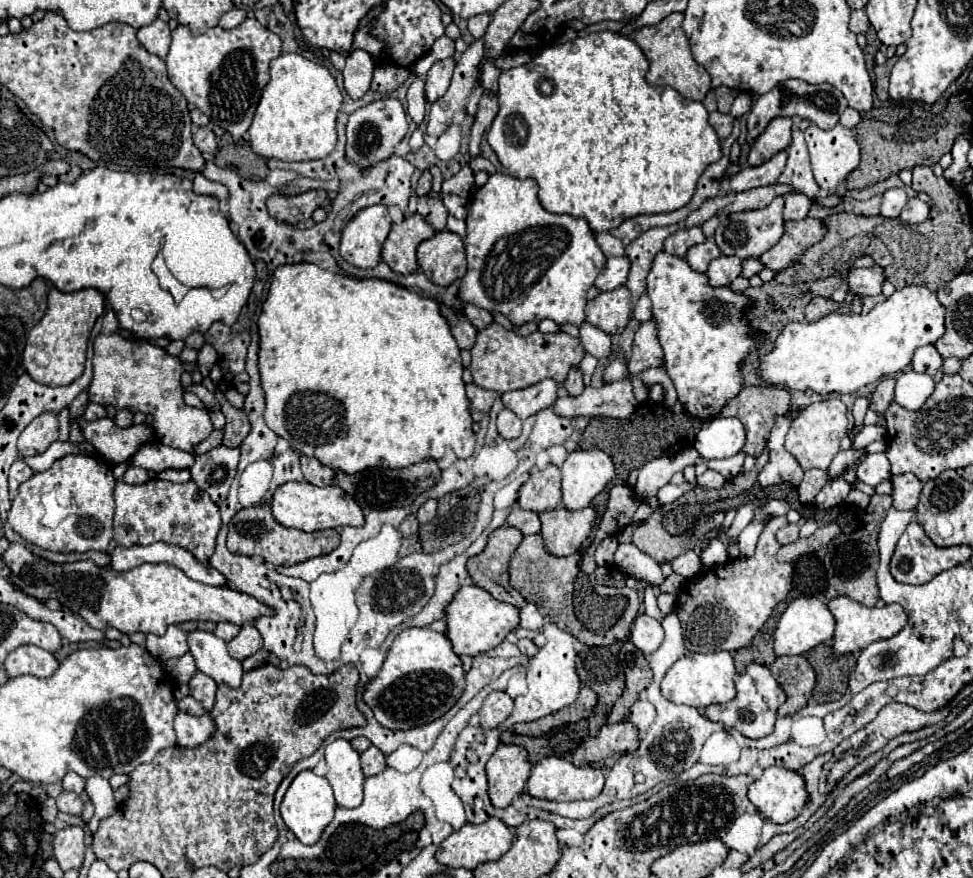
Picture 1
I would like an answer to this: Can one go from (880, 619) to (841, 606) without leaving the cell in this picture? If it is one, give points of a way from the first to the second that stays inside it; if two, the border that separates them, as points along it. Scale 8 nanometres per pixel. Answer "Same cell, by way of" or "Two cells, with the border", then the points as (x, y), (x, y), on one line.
Same cell, by way of (859, 622)

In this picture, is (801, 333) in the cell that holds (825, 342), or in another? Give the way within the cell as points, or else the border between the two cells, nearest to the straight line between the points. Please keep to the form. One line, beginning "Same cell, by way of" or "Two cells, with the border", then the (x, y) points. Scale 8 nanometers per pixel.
Same cell, by way of (811, 343)

